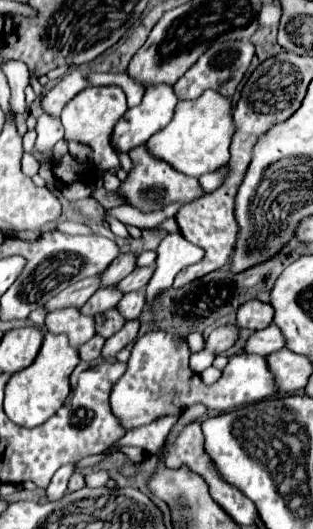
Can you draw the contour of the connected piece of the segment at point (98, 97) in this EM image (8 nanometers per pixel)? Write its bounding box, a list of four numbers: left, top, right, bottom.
[60,85,126,169]

